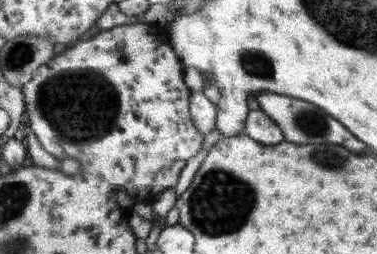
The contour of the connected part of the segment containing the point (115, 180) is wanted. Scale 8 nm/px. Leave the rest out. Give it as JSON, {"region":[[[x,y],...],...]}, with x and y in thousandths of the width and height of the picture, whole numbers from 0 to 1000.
{"region":[[[369,87],[332,91],[286,118],[268,118],[252,150],[241,157],[210,157],[180,181],[159,217],[143,217],[135,236],[111,252],[101,276],[58,339],[58,366],[66,390],[66,453],[72,453],[80,508],[93,524],[95,547],[109,575],[133,598],[146,622],[199,622],[220,677],[268,693],[297,724],[305,748],[321,732],[342,772],[353,772],[353,795],[382,795],[379,787],[406,787],[411,764],[432,756],[448,736],[464,736],[480,669],[501,622],[512,622],[536,583],[541,531],[517,504],[504,433],[504,346],[488,327],[485,252],[464,213],[456,181],[446,165],[440,114],[414,94],[379,94]]]}

